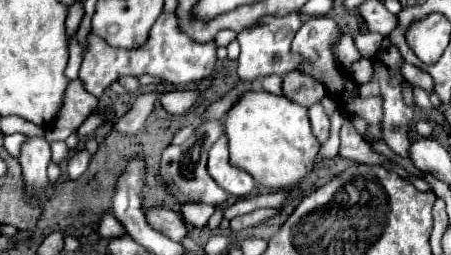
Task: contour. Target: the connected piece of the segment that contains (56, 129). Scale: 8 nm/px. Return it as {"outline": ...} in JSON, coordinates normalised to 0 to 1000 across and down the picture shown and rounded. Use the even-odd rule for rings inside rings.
{"outline":[[[160,314],[142,361],[142,408],[124,471],[102,502],[102,549],[111,557],[144,553],[213,424],[217,392],[195,369],[177,314]]]}

